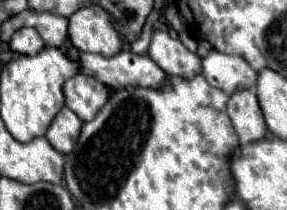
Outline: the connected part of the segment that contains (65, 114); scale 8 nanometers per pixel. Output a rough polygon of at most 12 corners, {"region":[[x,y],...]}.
{"region":[[64,106],[46,138],[68,154],[80,136],[82,120]]}

